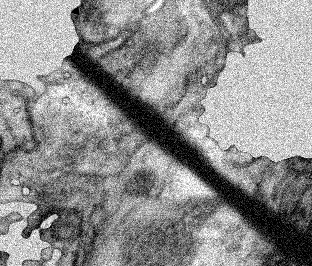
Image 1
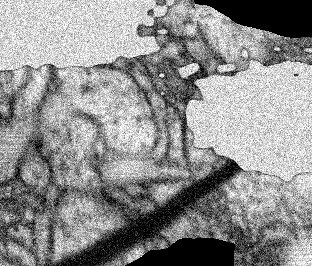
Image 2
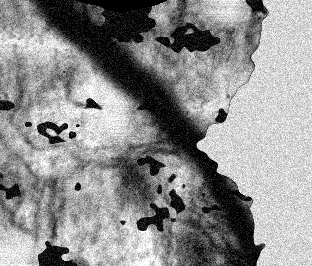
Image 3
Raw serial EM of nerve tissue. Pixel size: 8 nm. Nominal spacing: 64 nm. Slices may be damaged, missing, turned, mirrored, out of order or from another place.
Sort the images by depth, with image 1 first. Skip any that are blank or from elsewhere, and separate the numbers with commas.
1, 3, 2

